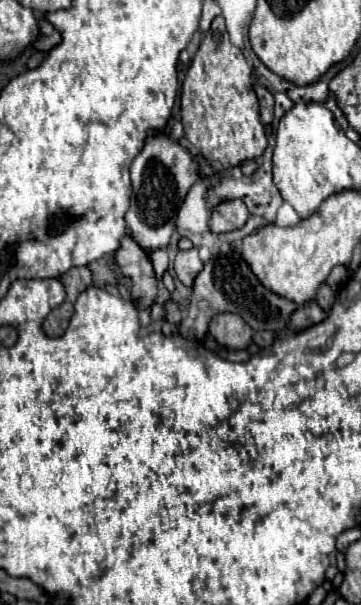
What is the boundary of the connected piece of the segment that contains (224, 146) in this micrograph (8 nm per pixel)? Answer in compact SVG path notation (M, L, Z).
M217 16L211 22L211 28L205 34L205 38L185 74L185 80L181 86L181 122L185 128L185 138L207 160L217 160L223 166L239 166L243 160L261 156L263 148L267 148L265 130L259 120L259 102L253 92L253 68L247 64L241 48L231 44L229 34L225 30L223 16Z

